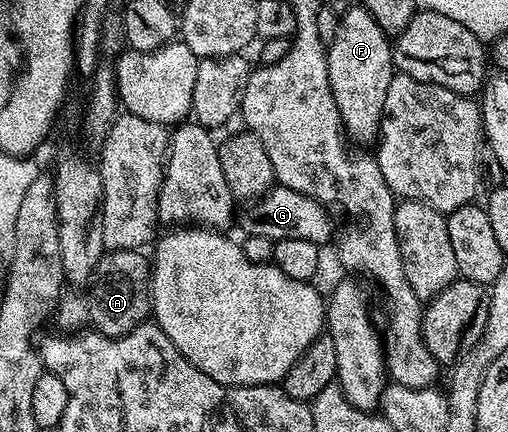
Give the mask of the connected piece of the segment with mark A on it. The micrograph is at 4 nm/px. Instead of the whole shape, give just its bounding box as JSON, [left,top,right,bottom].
[86,250,150,336]

